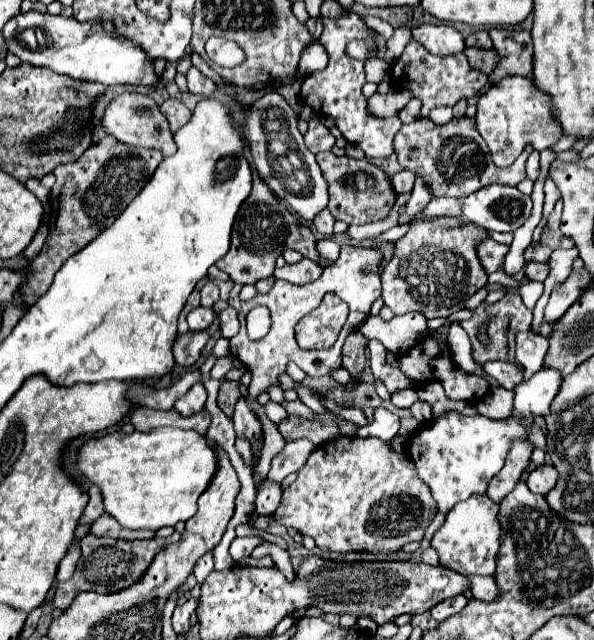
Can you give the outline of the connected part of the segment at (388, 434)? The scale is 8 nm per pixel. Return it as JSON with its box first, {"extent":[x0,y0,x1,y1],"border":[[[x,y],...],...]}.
{"extent":[350,408,400,442],"border":[[[376,408],[374,422],[359,428],[356,432],[350,434],[350,436],[362,438],[376,436],[376,438],[380,438],[384,442],[390,442],[390,438],[394,438],[398,434],[398,428],[400,428],[400,418],[396,414],[392,414],[386,408]]]}

